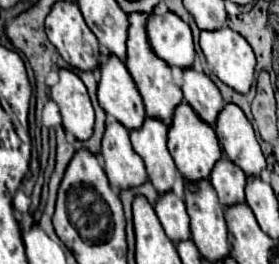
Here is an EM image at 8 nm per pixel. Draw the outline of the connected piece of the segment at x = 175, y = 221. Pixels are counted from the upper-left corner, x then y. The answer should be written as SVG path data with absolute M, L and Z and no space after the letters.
M167 192L161 196L155 204L155 212L161 220L161 226L171 242L181 242L191 238L191 228L189 228L189 216L185 210L185 202L179 200L173 192Z

